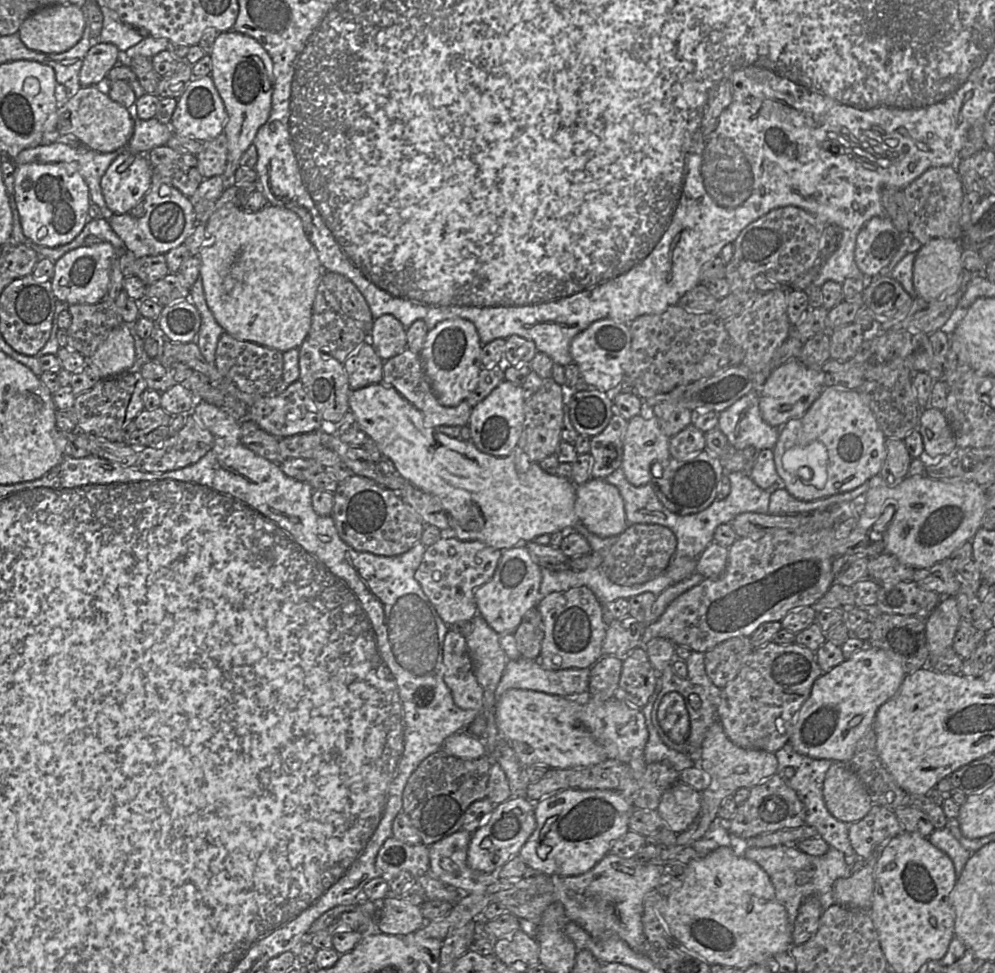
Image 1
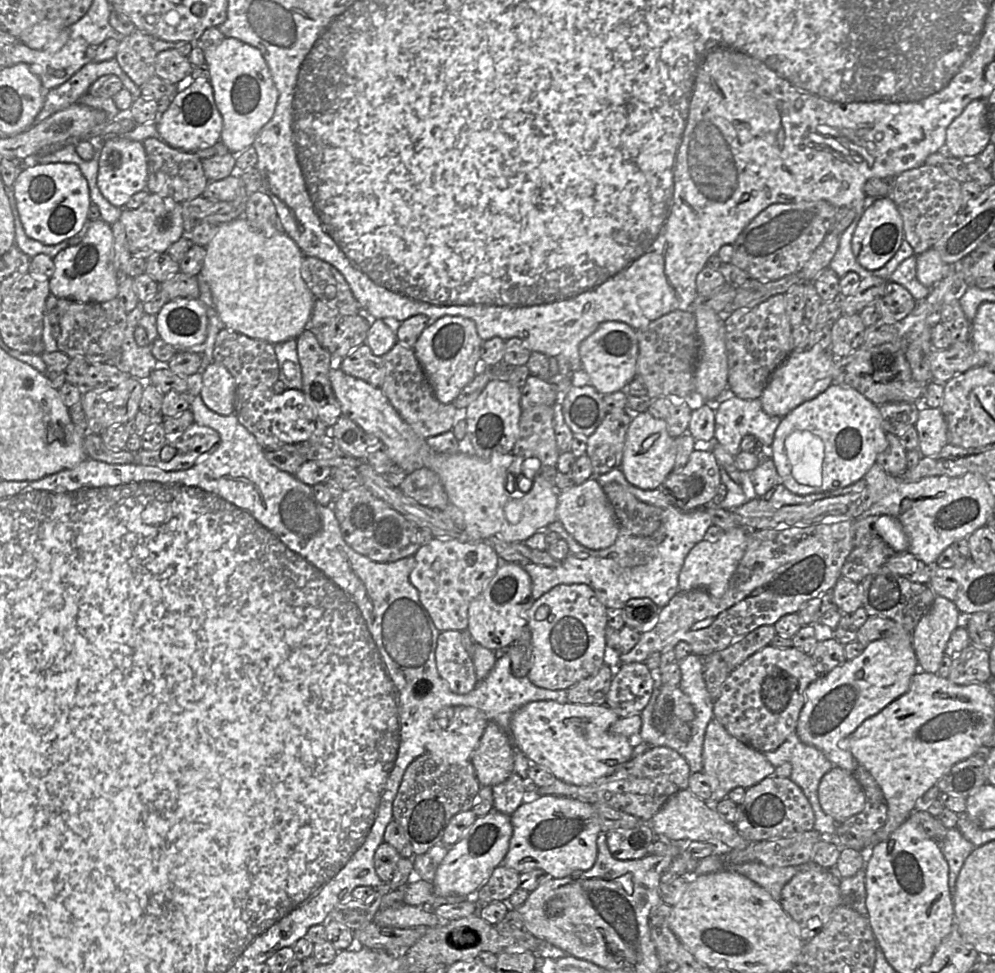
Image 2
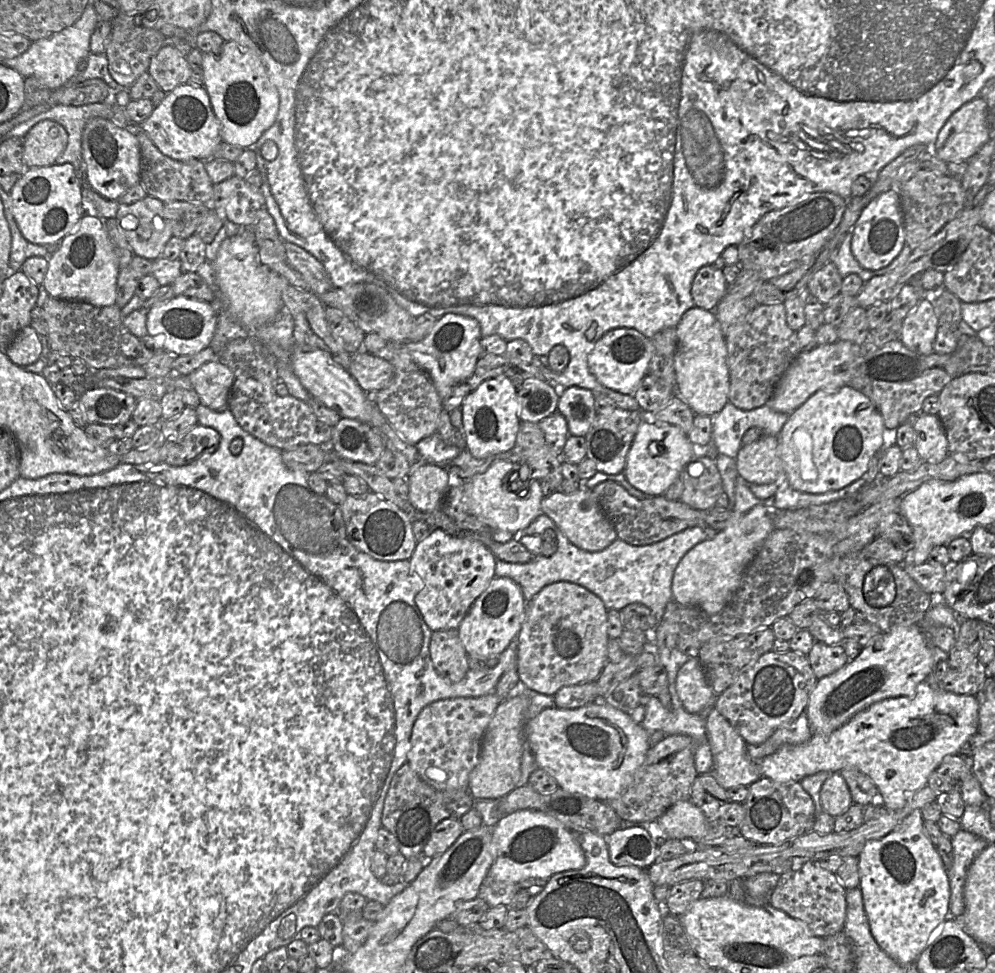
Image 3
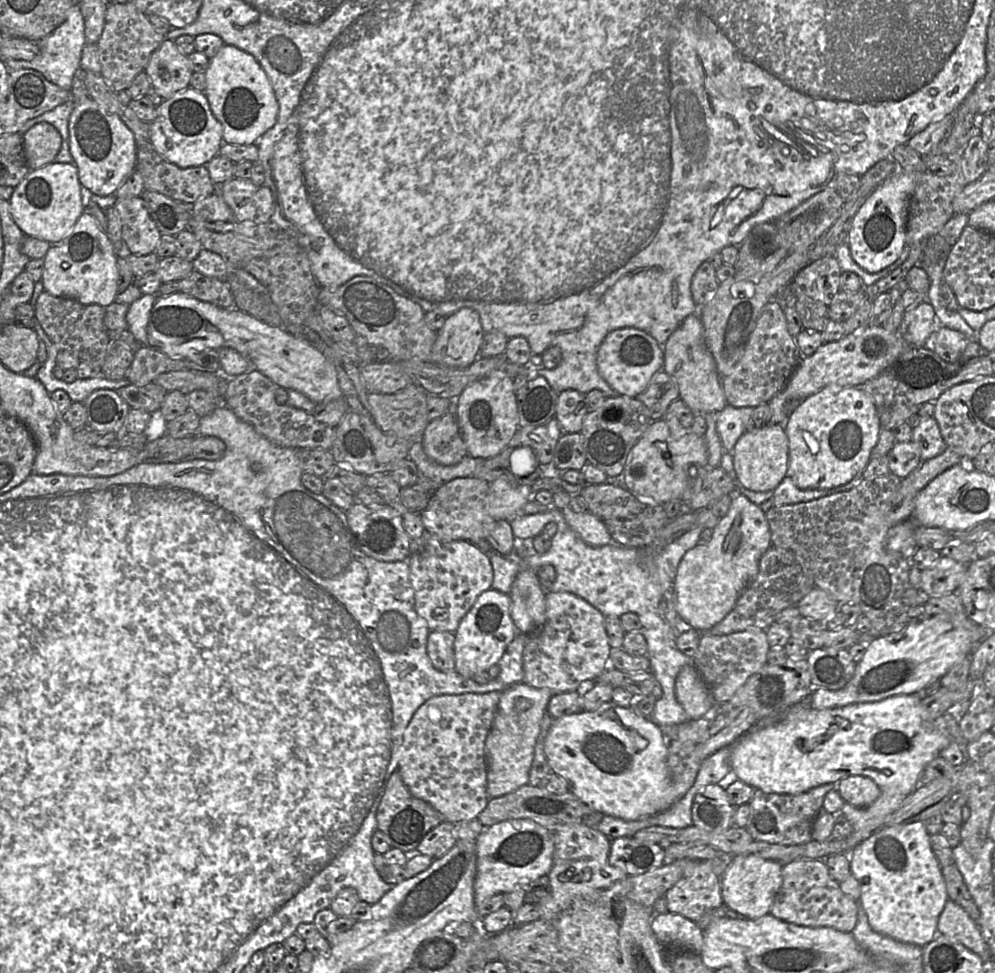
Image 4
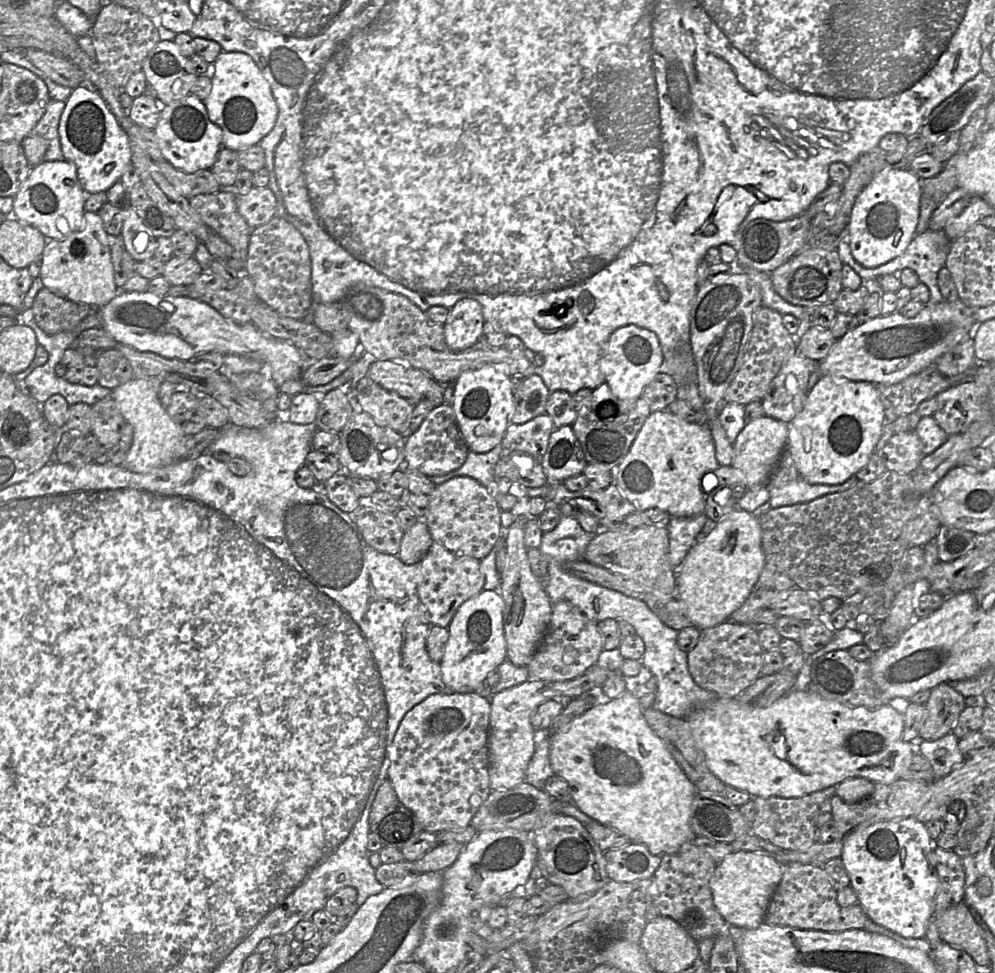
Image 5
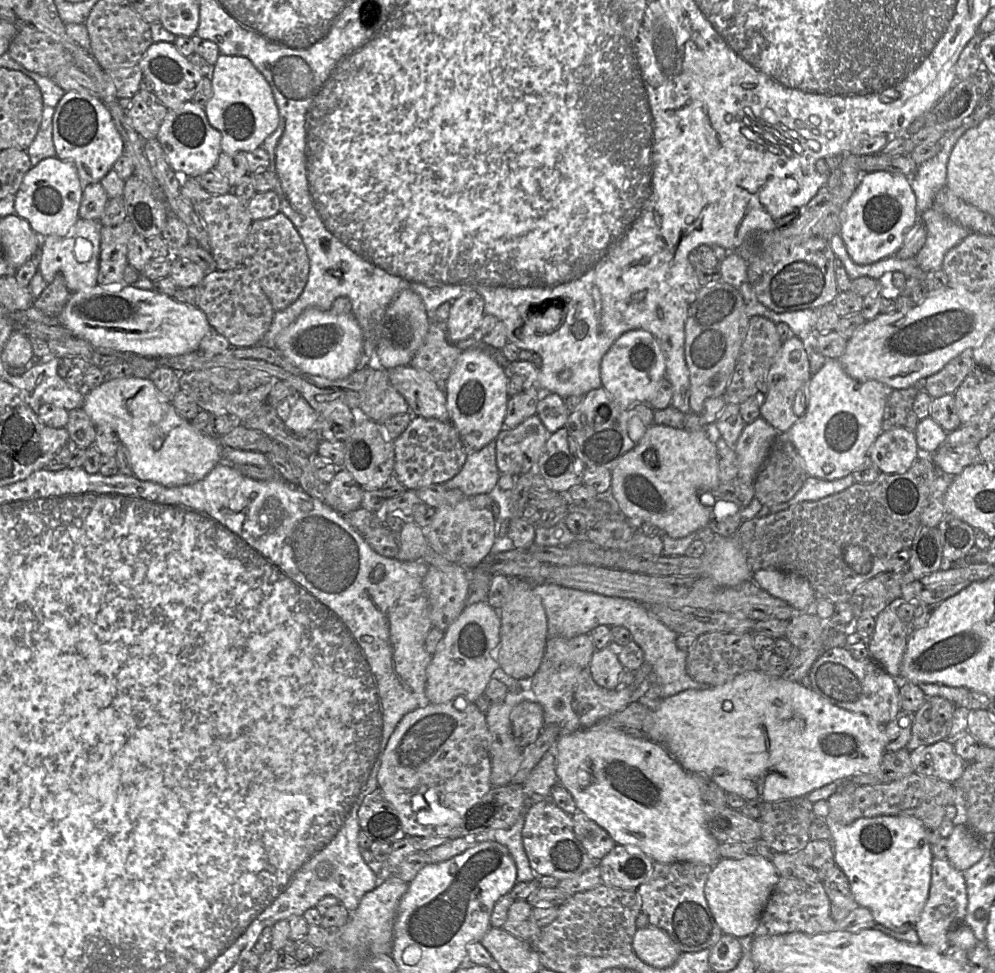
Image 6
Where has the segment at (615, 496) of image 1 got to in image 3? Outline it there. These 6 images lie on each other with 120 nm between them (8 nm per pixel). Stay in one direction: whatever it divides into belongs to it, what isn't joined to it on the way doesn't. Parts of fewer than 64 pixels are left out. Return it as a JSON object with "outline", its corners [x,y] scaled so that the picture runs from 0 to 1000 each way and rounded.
{"outline":[[[583,494],[583,502],[575,508],[557,505],[545,514],[545,528],[550,529],[579,562],[590,567],[603,567],[613,561],[620,553],[614,536],[601,519],[594,503]]]}

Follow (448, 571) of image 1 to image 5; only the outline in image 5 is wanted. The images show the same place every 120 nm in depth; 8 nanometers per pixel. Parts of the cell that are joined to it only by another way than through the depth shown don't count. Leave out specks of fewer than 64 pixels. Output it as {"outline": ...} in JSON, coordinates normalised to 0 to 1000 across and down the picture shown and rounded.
{"outline":[[[438,557],[419,581],[419,613],[425,633],[433,643],[450,645],[460,625],[486,606],[487,593],[482,585],[482,577],[458,571]]]}

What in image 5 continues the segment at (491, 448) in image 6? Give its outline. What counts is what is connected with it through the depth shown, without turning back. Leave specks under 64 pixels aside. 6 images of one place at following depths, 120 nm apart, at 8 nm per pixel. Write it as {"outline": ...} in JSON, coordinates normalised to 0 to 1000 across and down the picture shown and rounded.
{"outline":[[[499,457],[488,466],[477,466],[471,462],[465,478],[460,482],[441,489],[433,489],[436,498],[441,499],[457,490],[470,489],[480,494],[485,499],[498,493],[496,488],[497,478],[504,470],[504,458]]]}

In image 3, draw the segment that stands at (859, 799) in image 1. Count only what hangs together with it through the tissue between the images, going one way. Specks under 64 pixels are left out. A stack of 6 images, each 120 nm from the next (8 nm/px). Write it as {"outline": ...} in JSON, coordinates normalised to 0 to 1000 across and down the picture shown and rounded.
{"outline":[[[836,793],[824,813],[824,823],[828,835],[841,840],[849,836],[857,826],[852,807],[845,793]]]}

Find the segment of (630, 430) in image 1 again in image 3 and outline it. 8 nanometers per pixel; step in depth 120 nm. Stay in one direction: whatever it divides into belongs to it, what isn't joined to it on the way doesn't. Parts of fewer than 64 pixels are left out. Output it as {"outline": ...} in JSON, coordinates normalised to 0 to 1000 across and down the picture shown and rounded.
{"outline":[[[645,433],[629,470],[627,489],[638,503],[651,510],[664,510],[698,469],[698,457],[681,438]]]}

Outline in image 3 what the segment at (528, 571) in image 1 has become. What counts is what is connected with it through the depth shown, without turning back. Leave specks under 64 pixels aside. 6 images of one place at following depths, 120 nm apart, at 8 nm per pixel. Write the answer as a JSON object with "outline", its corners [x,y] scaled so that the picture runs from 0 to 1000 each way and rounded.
{"outline":[[[497,592],[477,617],[459,646],[470,675],[480,677],[502,675],[522,652],[528,635],[529,621],[520,599],[510,593]]]}

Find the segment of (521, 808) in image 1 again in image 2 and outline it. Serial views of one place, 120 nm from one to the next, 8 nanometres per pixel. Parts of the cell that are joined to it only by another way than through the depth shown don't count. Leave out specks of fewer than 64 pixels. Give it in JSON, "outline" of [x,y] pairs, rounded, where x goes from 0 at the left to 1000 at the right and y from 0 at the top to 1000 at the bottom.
{"outline":[[[494,832],[487,839],[480,840],[468,858],[450,872],[434,904],[437,918],[442,922],[475,921],[490,905],[496,893],[505,888],[512,873],[514,858],[512,838]]]}

